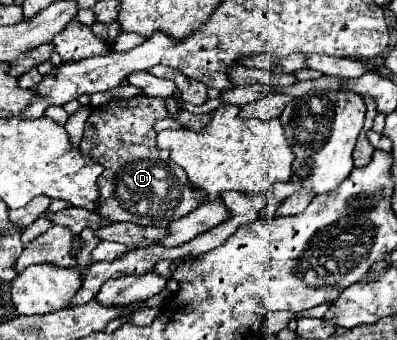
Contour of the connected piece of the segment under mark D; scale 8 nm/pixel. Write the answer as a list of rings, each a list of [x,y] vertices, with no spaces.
[[[133,97],[133,99],[111,99],[99,107],[91,109],[91,115],[85,123],[85,133],[81,139],[81,151],[91,155],[101,167],[103,173],[97,179],[99,191],[101,191],[101,203],[99,203],[99,215],[111,221],[131,221],[135,225],[157,225],[167,227],[171,221],[185,217],[193,209],[197,209],[205,199],[203,191],[195,191],[191,187],[185,171],[177,167],[167,151],[161,151],[155,143],[157,133],[153,131],[155,121],[169,117],[169,111],[165,109],[165,101],[159,97]]]

